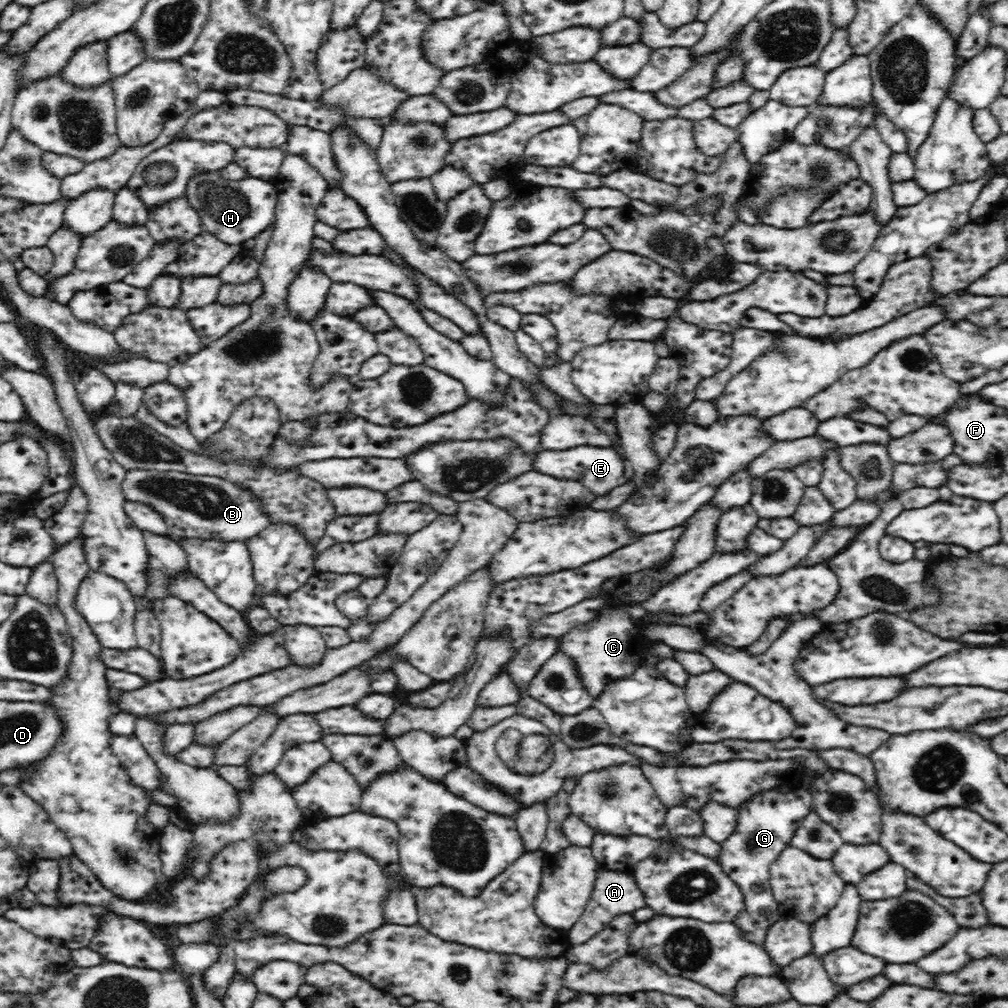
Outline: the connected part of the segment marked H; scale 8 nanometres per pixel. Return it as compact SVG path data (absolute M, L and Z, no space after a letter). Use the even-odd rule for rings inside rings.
M220 172L198 173L186 186L186 198L196 209L202 226L218 241L228 245L240 245L257 238L273 225L276 216L278 191L271 180L246 177L226 180Z

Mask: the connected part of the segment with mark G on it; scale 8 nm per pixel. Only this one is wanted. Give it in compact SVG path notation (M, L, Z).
M809 789L798 792L774 792L764 790L750 798L750 802L738 806L738 820L734 832L719 843L716 861L722 871L738 884L742 891L743 910L734 918L734 926L751 943L762 945L769 928L786 916L782 916L778 902L774 898L769 878L771 864L779 854L791 844L796 829L813 810L813 796Z

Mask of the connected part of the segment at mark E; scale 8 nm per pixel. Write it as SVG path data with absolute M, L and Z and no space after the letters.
M576 446L568 450L540 450L535 456L533 470L559 478L560 480L578 480L596 496L608 494L612 488L626 482L624 466L618 452L612 448L595 446Z

